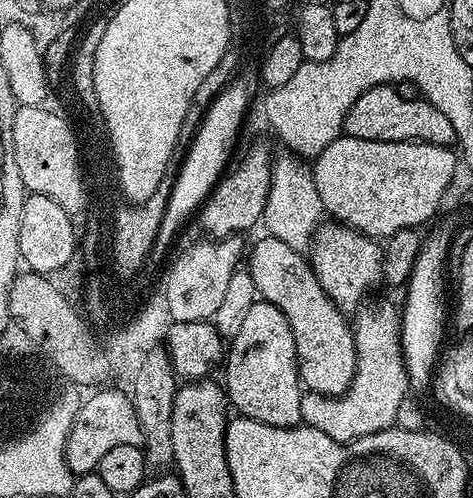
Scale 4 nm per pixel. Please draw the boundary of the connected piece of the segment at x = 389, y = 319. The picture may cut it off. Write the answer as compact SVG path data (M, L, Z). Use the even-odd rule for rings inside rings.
M371 299L359 306L353 317L355 350L357 351L357 367L353 375L353 383L337 398L310 391L304 392L301 399L302 424L313 427L317 431L325 431L329 439L342 442L356 441L365 435L373 435L377 431L385 431L394 426L401 403L409 397L406 365L403 362L400 320L400 310L394 309L387 301Z

